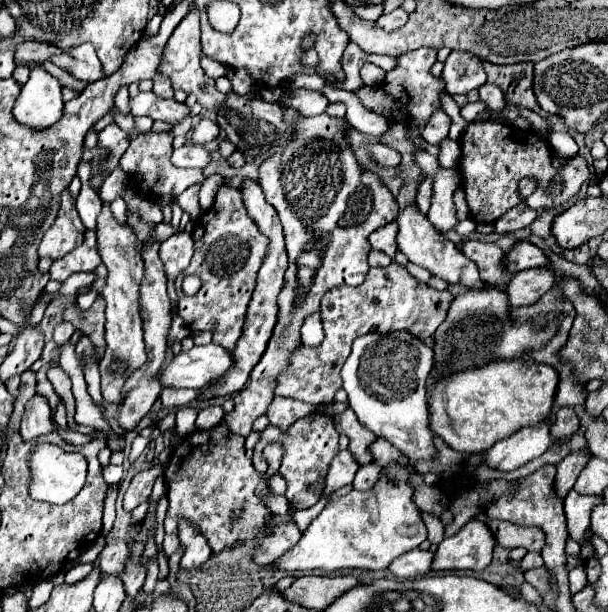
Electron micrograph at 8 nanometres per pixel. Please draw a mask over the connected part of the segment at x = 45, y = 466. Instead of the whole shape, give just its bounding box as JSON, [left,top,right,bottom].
[29,444,87,504]

